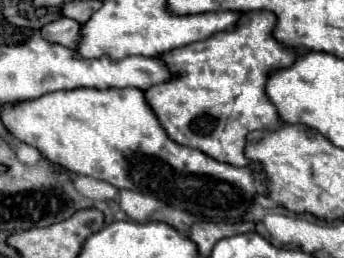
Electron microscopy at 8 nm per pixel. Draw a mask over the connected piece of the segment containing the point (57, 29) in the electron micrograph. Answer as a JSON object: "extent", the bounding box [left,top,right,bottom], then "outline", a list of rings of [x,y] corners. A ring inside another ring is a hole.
{"extent":[44,18,80,48],"outline":[[[60,18],[56,22],[46,24],[44,30],[44,38],[48,38],[50,42],[60,42],[62,46],[68,48],[76,48],[80,42],[80,22],[72,20],[72,18]]]}

